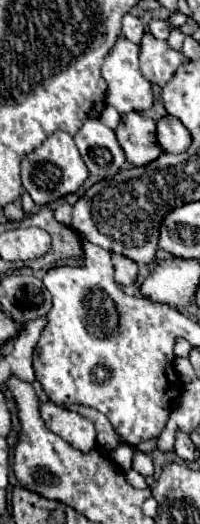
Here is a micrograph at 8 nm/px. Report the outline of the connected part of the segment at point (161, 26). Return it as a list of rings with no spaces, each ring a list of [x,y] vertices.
[[[152,19],[152,21],[148,23],[148,29],[150,29],[150,33],[152,33],[156,39],[168,39],[168,35],[170,35],[170,27],[168,27],[166,21],[162,21],[162,19]]]

